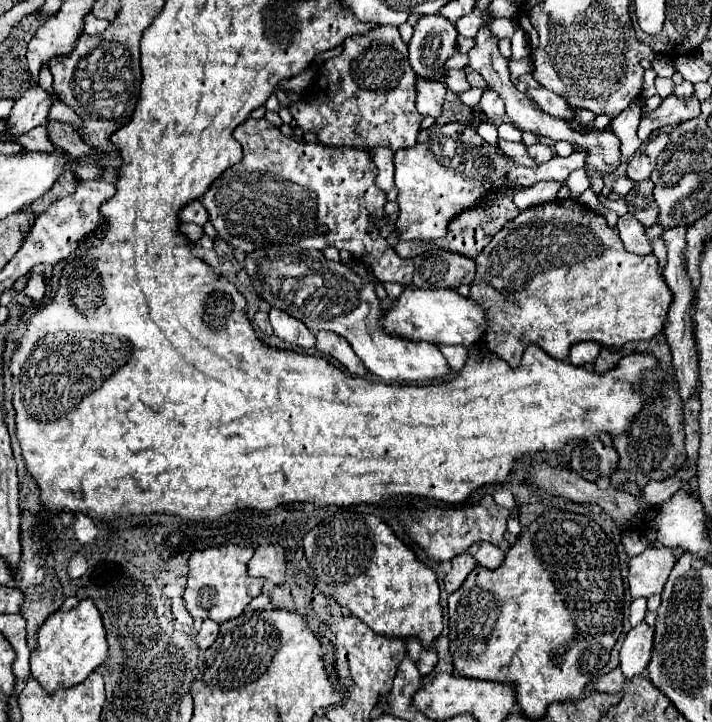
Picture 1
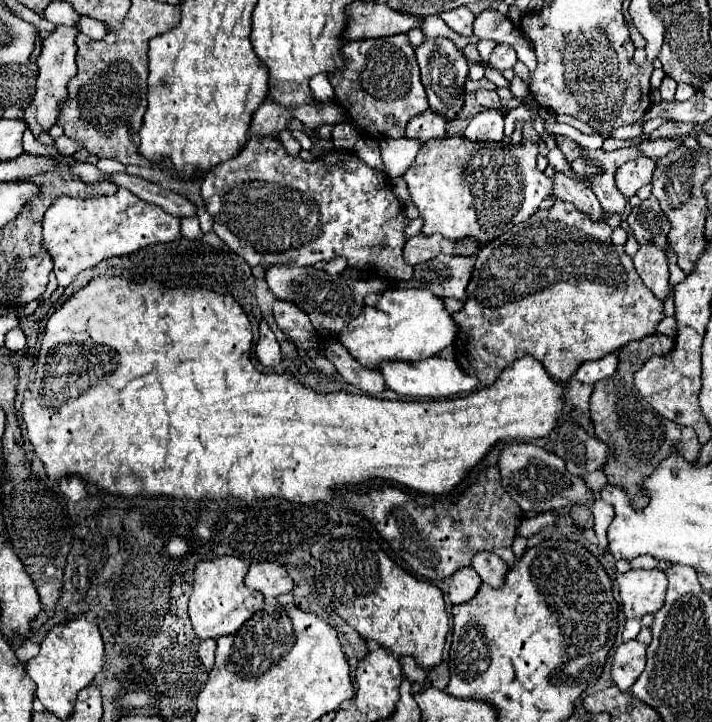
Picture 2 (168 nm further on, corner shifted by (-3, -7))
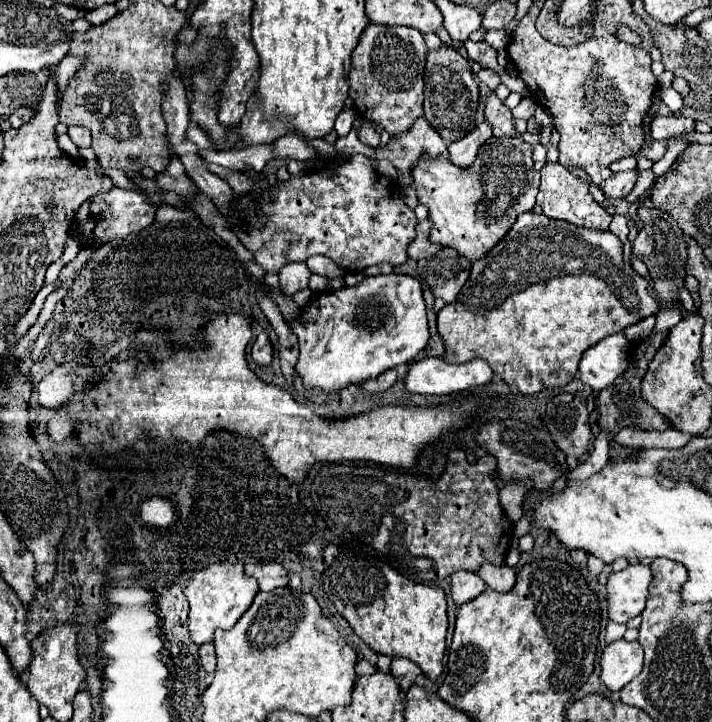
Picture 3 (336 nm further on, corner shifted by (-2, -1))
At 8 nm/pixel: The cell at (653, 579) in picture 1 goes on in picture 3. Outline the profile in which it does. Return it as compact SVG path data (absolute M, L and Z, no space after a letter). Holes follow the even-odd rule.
M633 564L621 572L611 572L607 580L609 618L625 624L629 618L641 614L647 604L651 580L651 568L643 564Z

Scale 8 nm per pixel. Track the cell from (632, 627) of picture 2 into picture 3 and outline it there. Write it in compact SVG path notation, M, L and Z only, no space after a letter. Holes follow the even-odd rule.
M609 622L607 628L605 628L605 640L607 642L615 642L615 640L621 640L623 634L625 634L627 626L625 624L617 624L617 622Z

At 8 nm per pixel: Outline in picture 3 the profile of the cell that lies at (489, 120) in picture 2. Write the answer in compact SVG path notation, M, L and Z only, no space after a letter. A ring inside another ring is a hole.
M483 120L477 128L473 128L467 136L459 138L457 142L451 142L449 144L449 158L453 164L461 166L461 168L467 168L471 166L479 146L489 140L493 136L493 130L491 130L491 124L487 120Z

